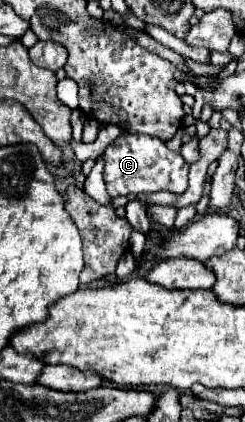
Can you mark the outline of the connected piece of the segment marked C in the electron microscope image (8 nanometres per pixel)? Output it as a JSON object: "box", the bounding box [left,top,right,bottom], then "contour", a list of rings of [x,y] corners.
{"box":[103,134,189,196],"contour":[[[131,134],[119,136],[113,144],[109,144],[103,152],[105,158],[105,184],[109,196],[127,196],[139,192],[175,192],[181,194],[187,190],[187,174],[189,164],[183,160],[179,152],[167,148],[167,144],[159,138],[147,134]]]}

